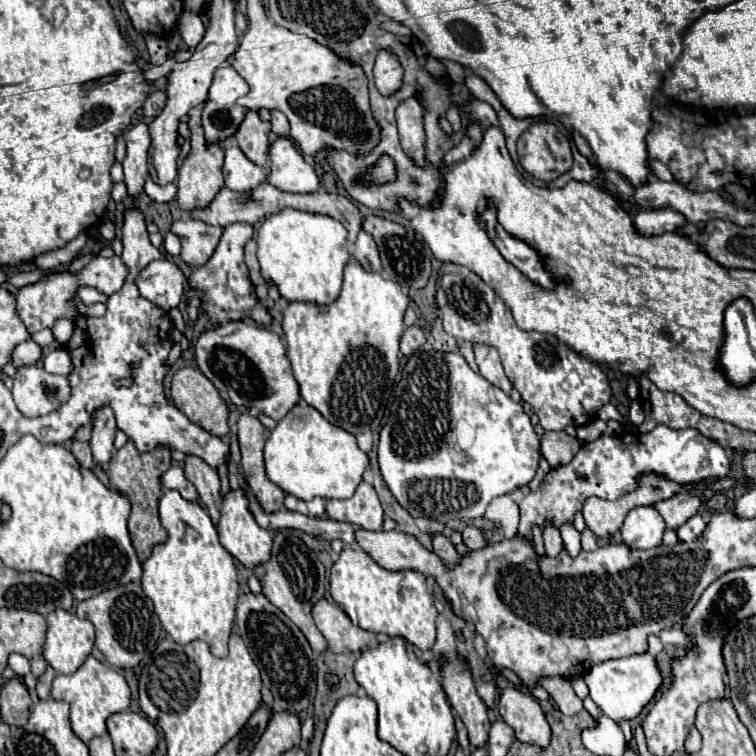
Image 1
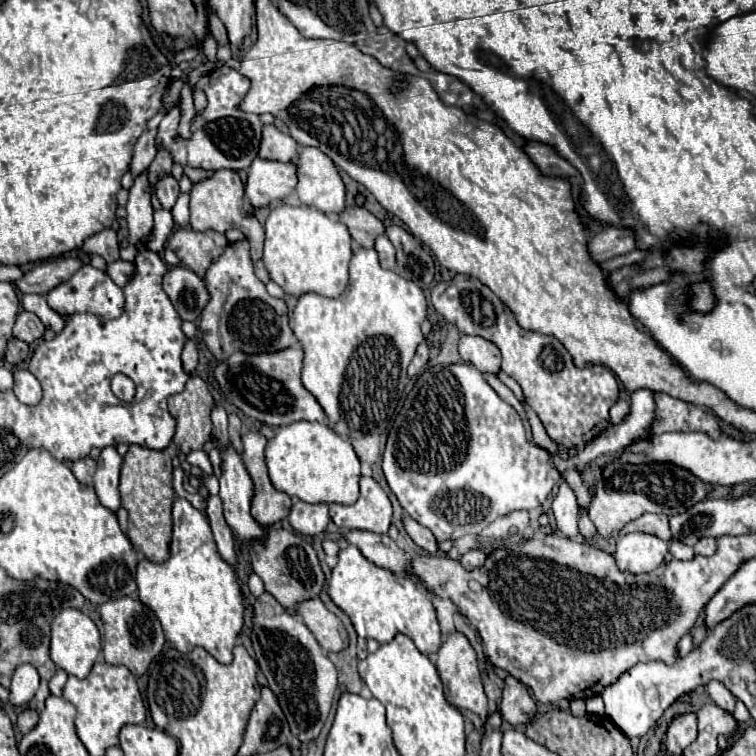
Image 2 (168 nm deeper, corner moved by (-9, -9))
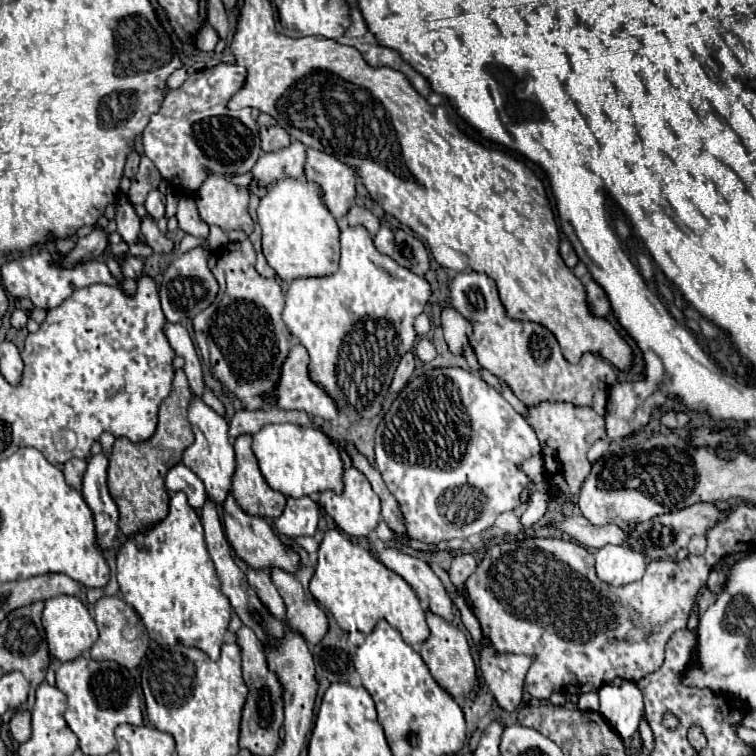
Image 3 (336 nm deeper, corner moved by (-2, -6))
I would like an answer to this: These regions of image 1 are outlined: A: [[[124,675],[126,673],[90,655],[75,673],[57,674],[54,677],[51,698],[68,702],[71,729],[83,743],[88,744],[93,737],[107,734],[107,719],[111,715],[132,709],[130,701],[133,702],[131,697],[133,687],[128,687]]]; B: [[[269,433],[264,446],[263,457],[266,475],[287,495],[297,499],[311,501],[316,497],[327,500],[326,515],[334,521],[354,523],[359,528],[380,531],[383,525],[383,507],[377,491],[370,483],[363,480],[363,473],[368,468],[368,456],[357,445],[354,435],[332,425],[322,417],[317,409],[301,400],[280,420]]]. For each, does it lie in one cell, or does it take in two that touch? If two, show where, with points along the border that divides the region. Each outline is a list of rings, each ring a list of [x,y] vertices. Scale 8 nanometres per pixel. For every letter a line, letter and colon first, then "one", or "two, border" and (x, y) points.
A: one
B: two, border (362, 479), (348, 498), (329, 498), (327, 500)

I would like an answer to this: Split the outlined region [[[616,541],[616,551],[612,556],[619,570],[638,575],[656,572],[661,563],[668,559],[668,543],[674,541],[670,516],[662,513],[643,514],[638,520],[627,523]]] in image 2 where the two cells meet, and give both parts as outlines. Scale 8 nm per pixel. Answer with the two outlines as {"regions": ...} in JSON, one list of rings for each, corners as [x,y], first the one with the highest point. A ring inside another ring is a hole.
{"regions":[[[[662,513],[643,514],[638,520],[627,523],[618,537],[623,537],[625,534],[635,531],[655,534],[655,536],[667,543],[674,541],[674,536],[670,529],[670,516]]],[[[631,532],[616,539],[616,551],[612,554],[619,570],[638,574],[656,572],[657,568],[668,559],[668,543],[651,533]]]]}

